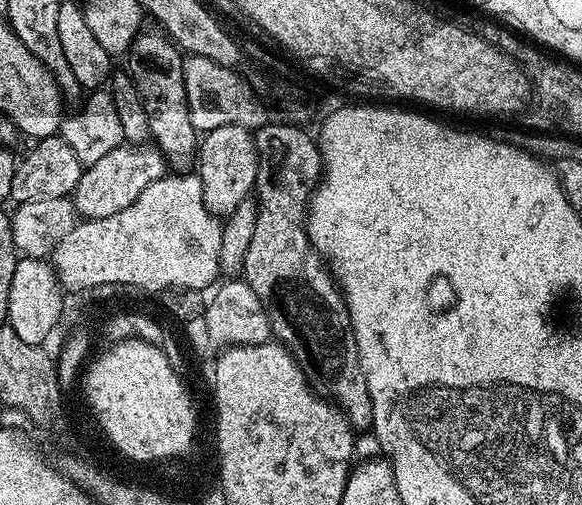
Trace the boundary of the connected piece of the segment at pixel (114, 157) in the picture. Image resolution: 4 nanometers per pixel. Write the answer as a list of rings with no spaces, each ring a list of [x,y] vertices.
[[[122,144],[82,169],[81,179],[71,197],[82,219],[115,216],[115,212],[123,212],[123,208],[135,204],[135,200],[139,200],[139,194],[155,180],[164,178],[166,173],[165,157],[156,145]]]

